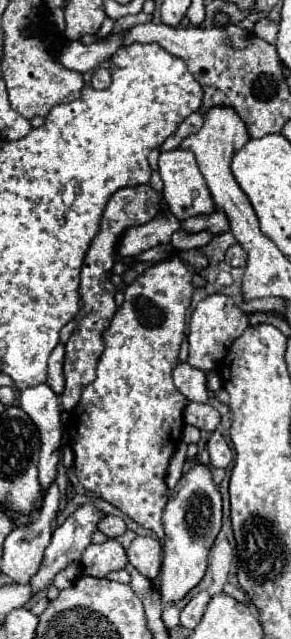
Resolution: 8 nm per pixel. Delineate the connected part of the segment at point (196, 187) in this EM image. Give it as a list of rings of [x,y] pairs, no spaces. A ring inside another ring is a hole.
[[[174,148],[170,152],[162,152],[160,154],[160,176],[164,180],[164,190],[162,190],[162,196],[170,208],[170,212],[178,218],[178,220],[186,220],[186,218],[192,218],[192,216],[200,216],[200,214],[212,214],[214,212],[214,200],[210,196],[210,190],[206,186],[206,180],[204,176],[200,174],[198,170],[198,164],[196,164],[196,158],[190,150],[180,150],[180,148]]]

